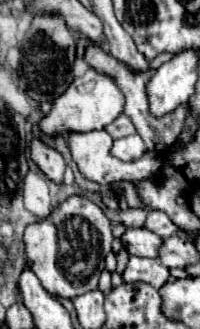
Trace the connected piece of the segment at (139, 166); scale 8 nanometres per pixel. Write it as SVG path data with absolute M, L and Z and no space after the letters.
M90 131L90 133L70 133L70 151L72 151L72 159L78 165L80 173L100 185L114 185L120 181L140 181L146 177L152 177L160 171L160 159L156 155L152 155L152 161L132 161L132 163L124 163L116 157L110 155L110 147L112 147L112 137L106 131Z

